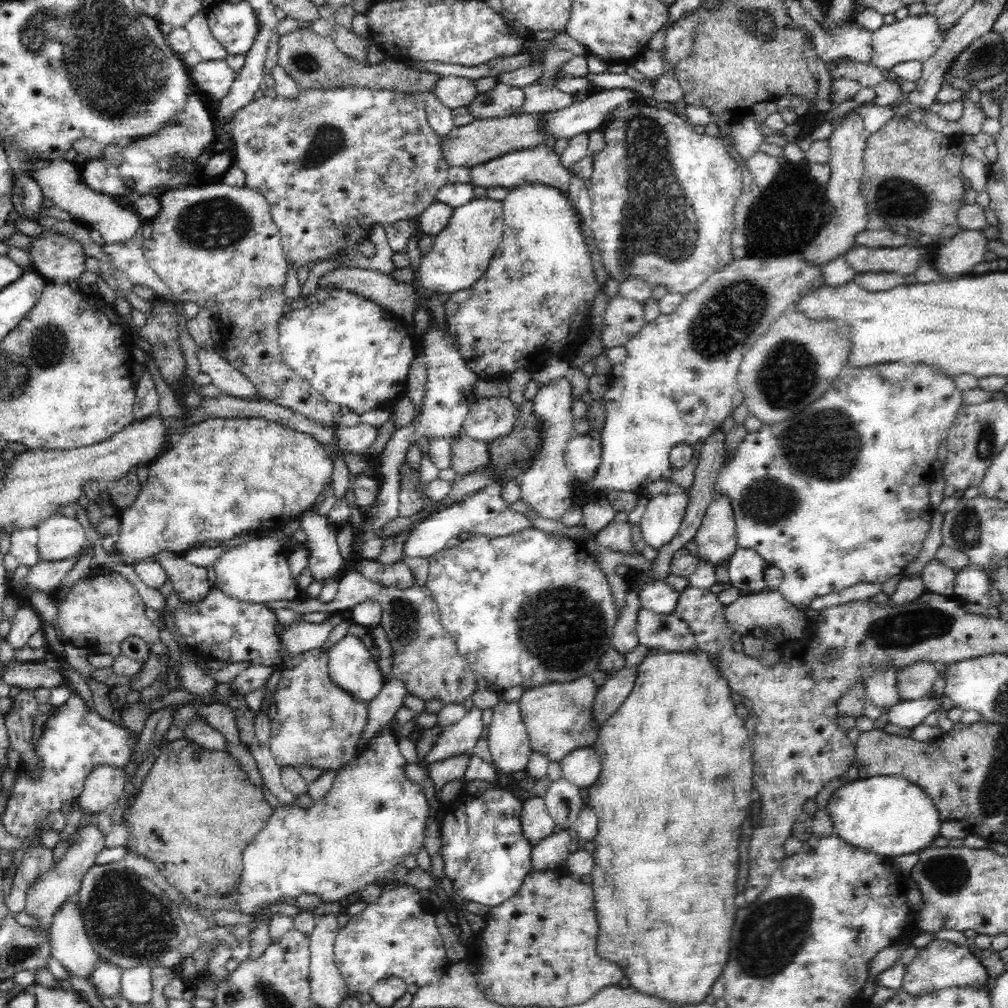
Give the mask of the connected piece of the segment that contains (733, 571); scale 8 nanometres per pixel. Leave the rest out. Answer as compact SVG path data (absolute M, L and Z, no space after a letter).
M737 548L727 566L731 586L736 586L742 595L770 591L765 583L764 571L768 565L752 549Z

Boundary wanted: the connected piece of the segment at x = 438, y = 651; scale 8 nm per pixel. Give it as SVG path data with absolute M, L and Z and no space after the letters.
M349 570L338 579L338 592L333 602L322 603L316 597L304 595L294 600L268 602L266 606L272 610L290 609L298 614L332 614L347 612L349 608L362 602L362 599L376 600L382 607L380 624L394 648L392 676L395 680L402 680L407 694L420 697L426 702L435 698L446 705L462 705L466 698L474 694L477 671L470 668L469 662L458 652L454 639L442 628L438 605L426 586L396 589L368 580L356 570Z

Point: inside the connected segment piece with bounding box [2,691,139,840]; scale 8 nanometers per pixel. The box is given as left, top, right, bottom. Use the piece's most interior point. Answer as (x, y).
(76, 738)

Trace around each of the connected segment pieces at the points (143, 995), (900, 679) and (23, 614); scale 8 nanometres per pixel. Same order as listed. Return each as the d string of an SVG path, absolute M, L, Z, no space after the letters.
M152 965L123 969L121 994L129 1002L146 1004L152 1000Z
M920 660L897 672L898 700L918 700L926 696L933 688L934 679L938 675L938 664Z
M24 603L16 610L14 624L12 624L6 639L16 651L18 648L24 648L30 636L42 628L39 614L32 609L30 604Z

